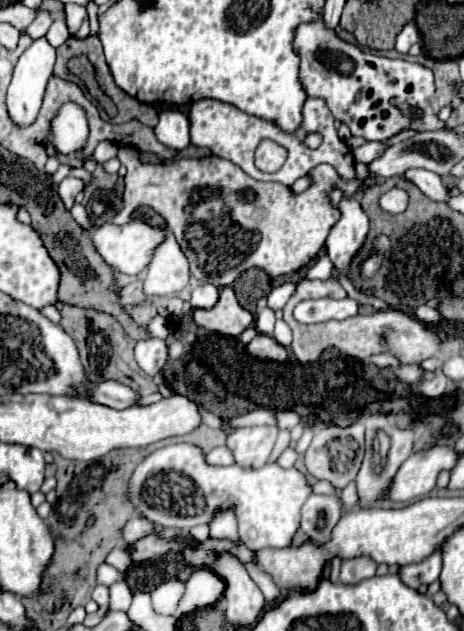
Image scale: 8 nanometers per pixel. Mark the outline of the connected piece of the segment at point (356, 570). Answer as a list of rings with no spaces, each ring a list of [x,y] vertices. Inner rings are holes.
[[[366,555],[346,559],[340,565],[340,581],[342,583],[358,583],[362,579],[374,577],[376,575],[376,567],[378,565],[370,557],[366,557]]]

